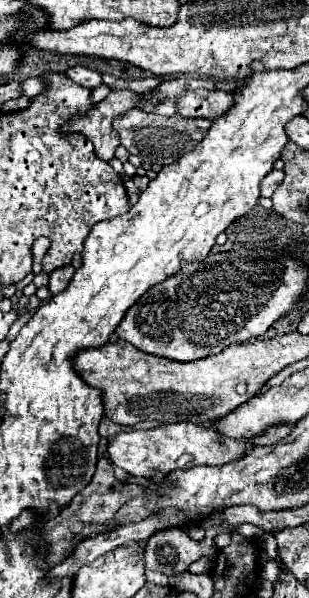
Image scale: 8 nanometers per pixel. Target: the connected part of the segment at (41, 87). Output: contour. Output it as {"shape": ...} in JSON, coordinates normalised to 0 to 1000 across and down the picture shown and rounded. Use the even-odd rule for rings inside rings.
{"shape":[[[129,129],[91,130],[68,137],[71,159],[107,164],[146,151],[146,142]]]}

